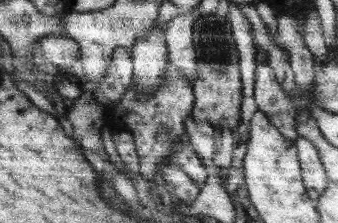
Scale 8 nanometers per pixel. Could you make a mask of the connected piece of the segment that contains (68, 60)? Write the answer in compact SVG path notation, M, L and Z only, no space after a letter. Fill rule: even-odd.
M48 35L40 38L38 46L43 50L43 58L51 62L67 76L76 77L82 66L80 46L72 38Z

